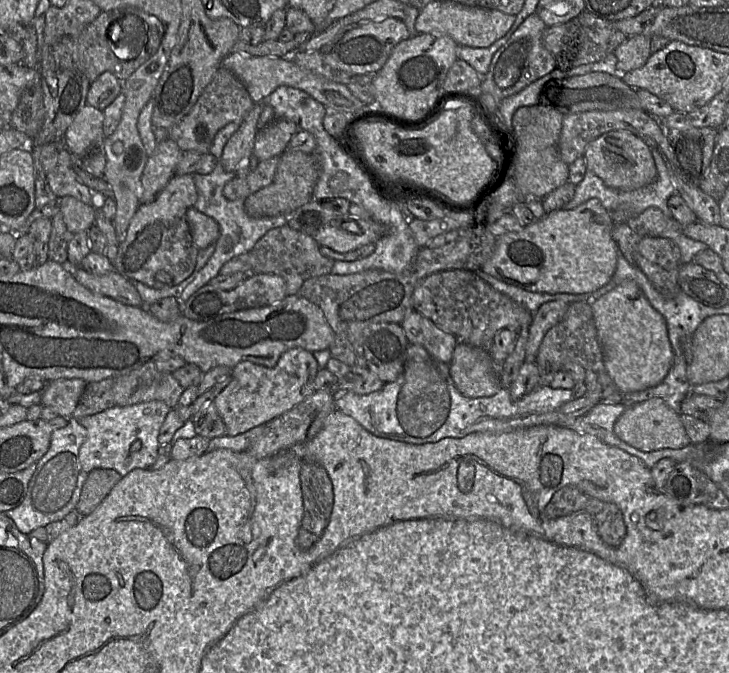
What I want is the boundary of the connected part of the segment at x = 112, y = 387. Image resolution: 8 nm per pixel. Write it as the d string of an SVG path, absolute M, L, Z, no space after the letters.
M147 362L126 375L87 383L72 416L79 419L109 408L125 407L152 400L162 401L169 407L175 408L183 391L184 388L171 373L159 372L156 369L155 362Z

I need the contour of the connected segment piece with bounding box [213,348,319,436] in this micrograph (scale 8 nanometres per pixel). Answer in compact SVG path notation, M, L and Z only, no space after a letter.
M302 348L286 351L281 355L277 364L270 368L249 361L239 362L231 370L232 381L213 401L226 425L227 435L237 436L245 433L273 420L303 402L315 392L314 380L318 370L319 365L314 354Z

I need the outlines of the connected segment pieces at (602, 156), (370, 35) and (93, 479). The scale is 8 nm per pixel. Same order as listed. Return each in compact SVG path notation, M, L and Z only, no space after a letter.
M613 130L600 135L588 145L584 157L587 170L593 172L610 188L635 190L652 183L657 177L651 148L628 130Z
M397 18L382 21L359 22L343 28L329 43L319 51L327 65L348 74L376 74L388 60L393 48L410 38L404 22Z
M93 469L83 485L75 511L87 516L109 495L122 476L114 469Z

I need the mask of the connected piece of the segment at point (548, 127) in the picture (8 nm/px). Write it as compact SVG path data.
M535 104L518 108L512 117L513 138L510 138L514 180L521 199L542 200L569 181L569 165L559 156L558 142L564 115L554 108Z

